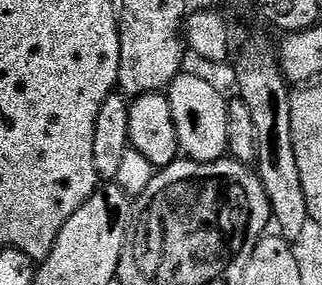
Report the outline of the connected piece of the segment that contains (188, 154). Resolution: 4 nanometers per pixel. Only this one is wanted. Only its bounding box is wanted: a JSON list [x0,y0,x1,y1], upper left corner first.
[166,72,229,162]

